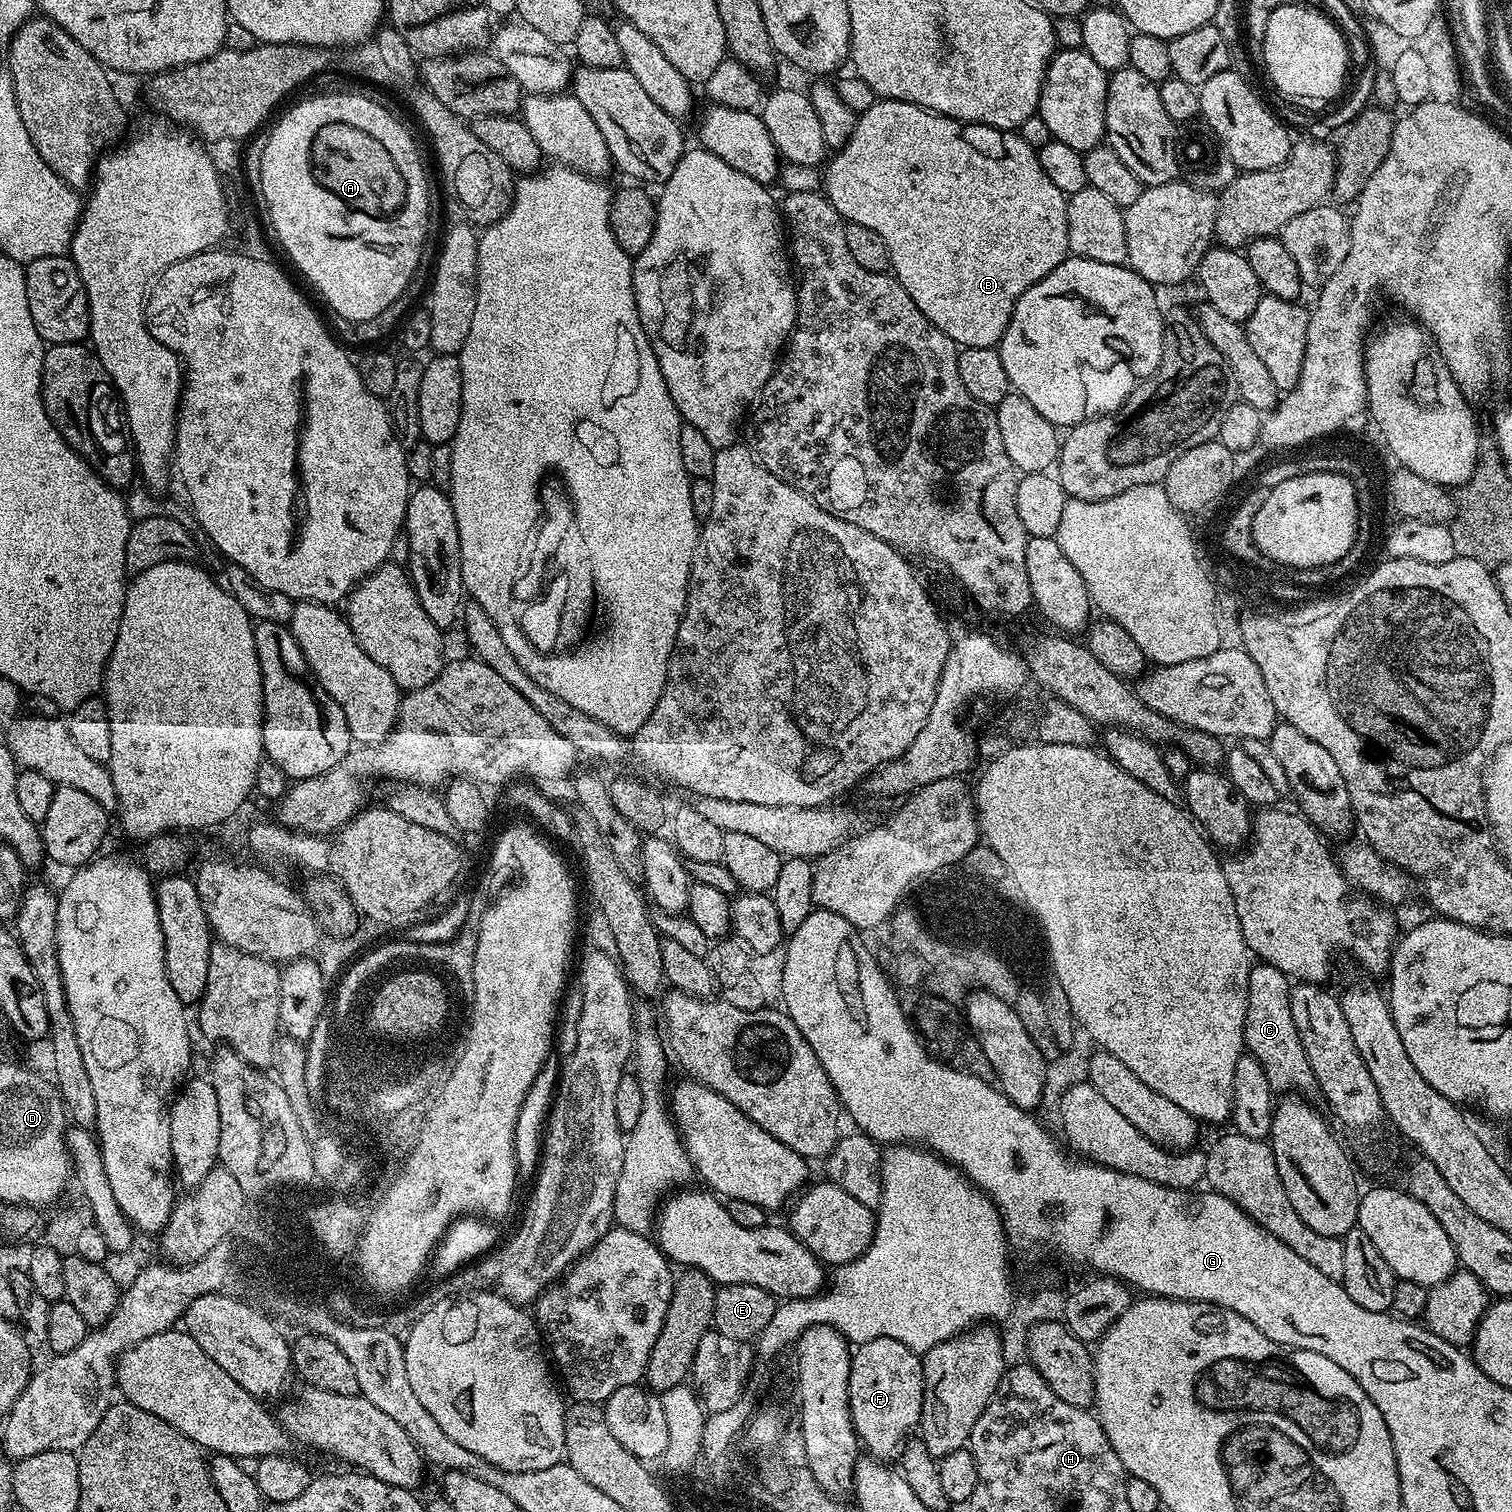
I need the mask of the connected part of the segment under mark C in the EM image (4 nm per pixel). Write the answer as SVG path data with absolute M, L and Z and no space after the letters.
M1256 962L1248 970L1248 997L1246 998L1246 1018L1244 1019L1244 1047L1255 1057L1266 1070L1268 1084L1273 1090L1304 1090L1307 1084L1313 1083L1312 1067L1306 1058L1306 1050L1302 1050L1302 1042L1298 1038L1298 1030L1294 1026L1294 1014L1290 1014L1290 977L1278 966Z

